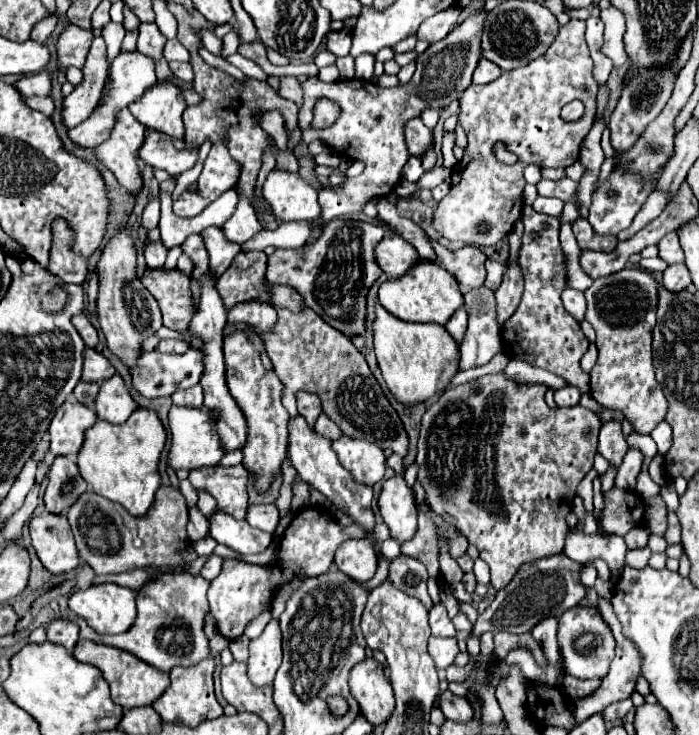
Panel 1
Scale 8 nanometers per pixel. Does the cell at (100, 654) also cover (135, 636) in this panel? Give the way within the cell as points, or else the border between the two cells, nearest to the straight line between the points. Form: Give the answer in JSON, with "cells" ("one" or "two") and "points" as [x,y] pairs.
{"cells":"two","points":[[80,639],[92,640],[97,642],[97,644],[121,648],[121,650],[126,650],[140,658],[143,662],[154,666],[154,669],[169,673]]}

